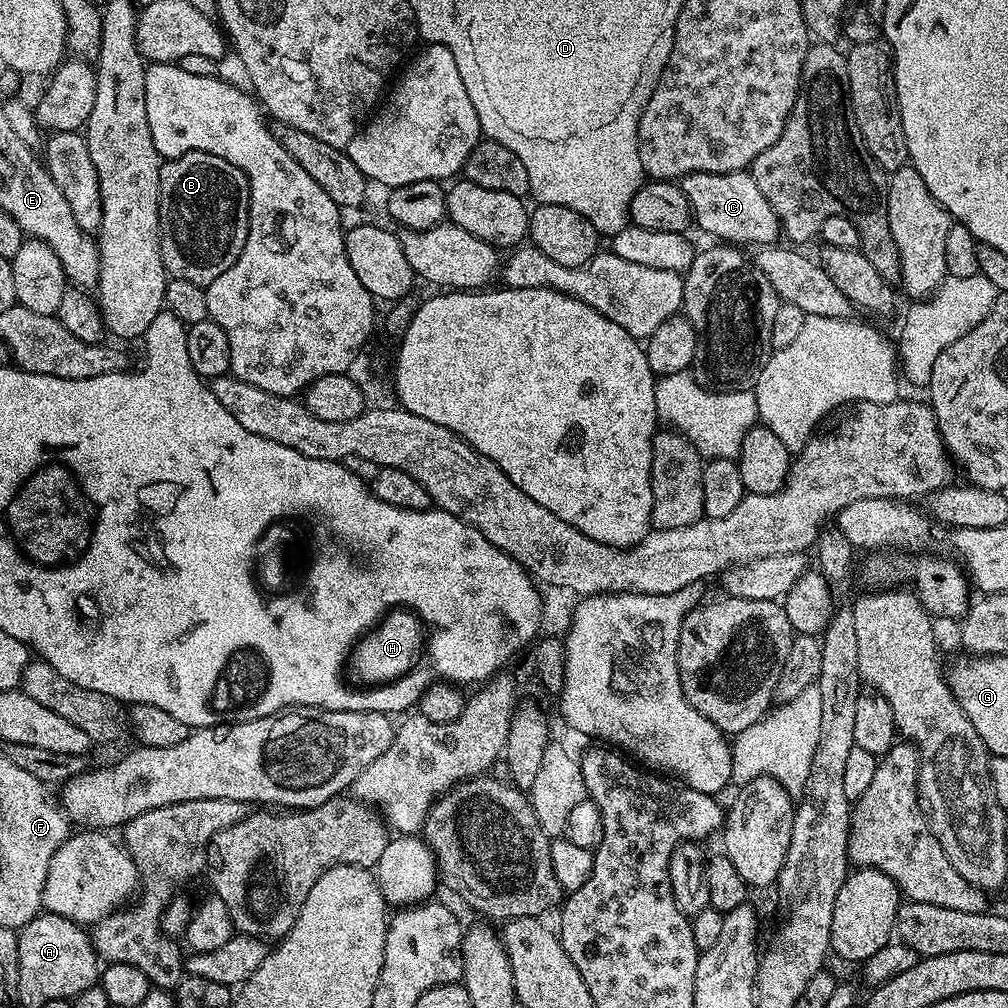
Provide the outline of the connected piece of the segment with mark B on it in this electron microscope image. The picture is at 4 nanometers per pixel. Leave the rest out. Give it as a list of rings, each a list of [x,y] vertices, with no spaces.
[[[187,152],[160,166],[160,249],[164,271],[173,280],[186,278],[207,286],[218,278],[242,254],[248,233],[248,179],[238,166],[218,158],[213,152]]]

